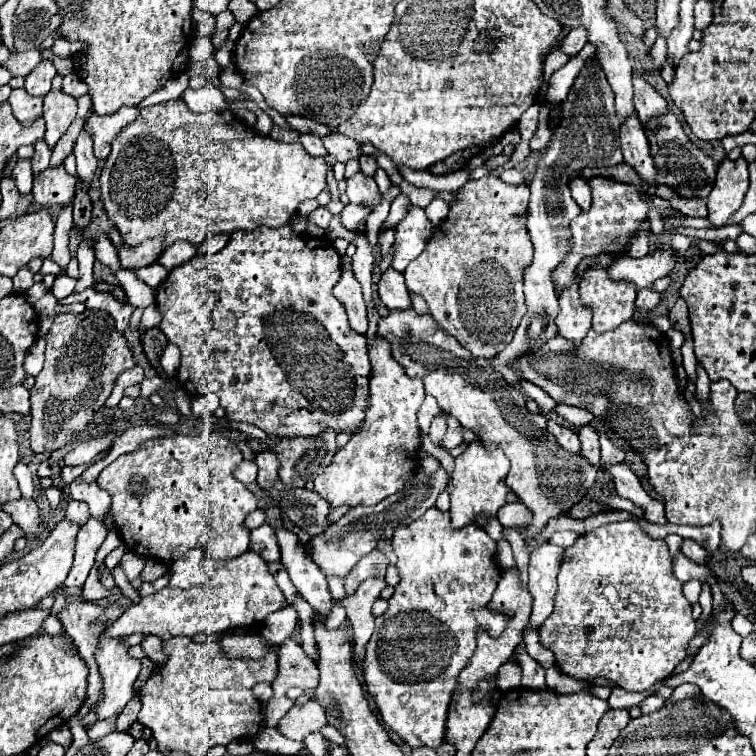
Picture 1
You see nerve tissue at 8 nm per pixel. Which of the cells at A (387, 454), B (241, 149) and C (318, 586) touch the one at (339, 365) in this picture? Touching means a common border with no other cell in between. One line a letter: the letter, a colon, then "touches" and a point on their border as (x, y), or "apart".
A: touches (368, 390)
B: touches (259, 226)
C: apart

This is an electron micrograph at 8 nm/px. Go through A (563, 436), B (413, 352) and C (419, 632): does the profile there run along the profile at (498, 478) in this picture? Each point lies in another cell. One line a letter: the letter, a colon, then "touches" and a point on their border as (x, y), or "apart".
A: apart
B: touches (504, 454)
C: touches (455, 526)

